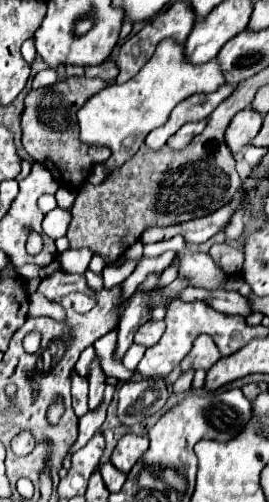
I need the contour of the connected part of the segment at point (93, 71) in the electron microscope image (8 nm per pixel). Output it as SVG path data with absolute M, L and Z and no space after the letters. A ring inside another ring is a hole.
M119 40L112 52L113 54L111 54L106 61L103 61L101 65L85 67L85 75L87 75L87 77L101 77L101 79L105 79L105 81L111 81L111 79L115 79L115 77L117 77L117 73L119 73L119 67L117 67L116 58L122 43L123 42L120 42Z

